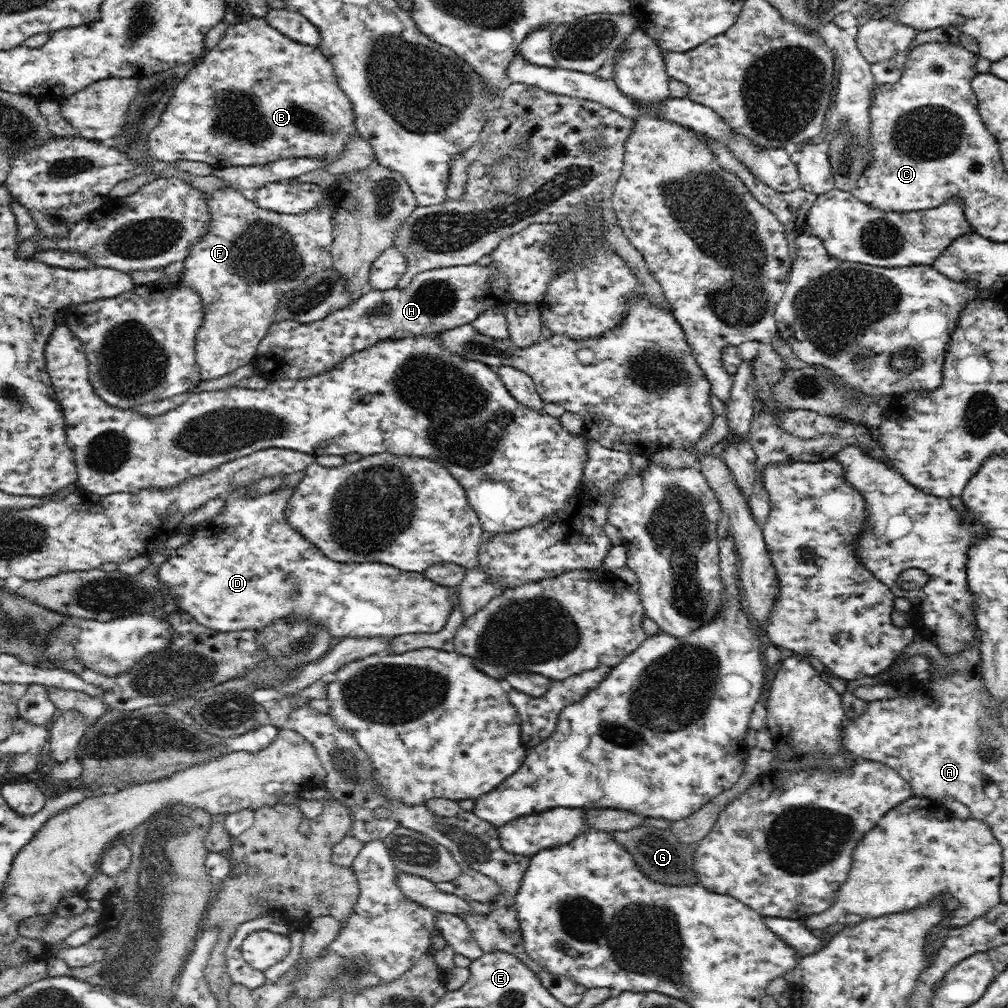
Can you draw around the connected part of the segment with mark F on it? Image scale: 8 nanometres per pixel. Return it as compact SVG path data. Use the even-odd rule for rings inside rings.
M226 186L204 195L210 211L210 228L186 256L179 282L194 289L202 299L204 322L196 333L194 356L201 370L201 380L214 380L253 361L258 344L276 321L279 298L285 292L300 286L308 275L332 267L333 211L336 202L326 201L305 213L284 214L258 208L255 199L249 200L236 189Z

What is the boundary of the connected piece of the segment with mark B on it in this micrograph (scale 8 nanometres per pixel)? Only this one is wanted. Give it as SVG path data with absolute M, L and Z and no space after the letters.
M252 17L247 22L230 25L225 30L220 42L204 54L204 58L189 70L182 82L177 84L175 94L164 109L160 123L149 135L148 151L150 151L150 157L153 160L170 163L175 163L176 160L196 160L196 162L211 164L215 169L266 164L288 158L316 158L316 160L322 160L328 165L333 160L340 158L340 154L346 150L346 144L354 136L360 135L358 135L358 129L356 129L353 104L350 102L348 95L340 88L338 79L334 74L333 64L325 54L322 54L320 47L296 42L270 26L265 18Z

